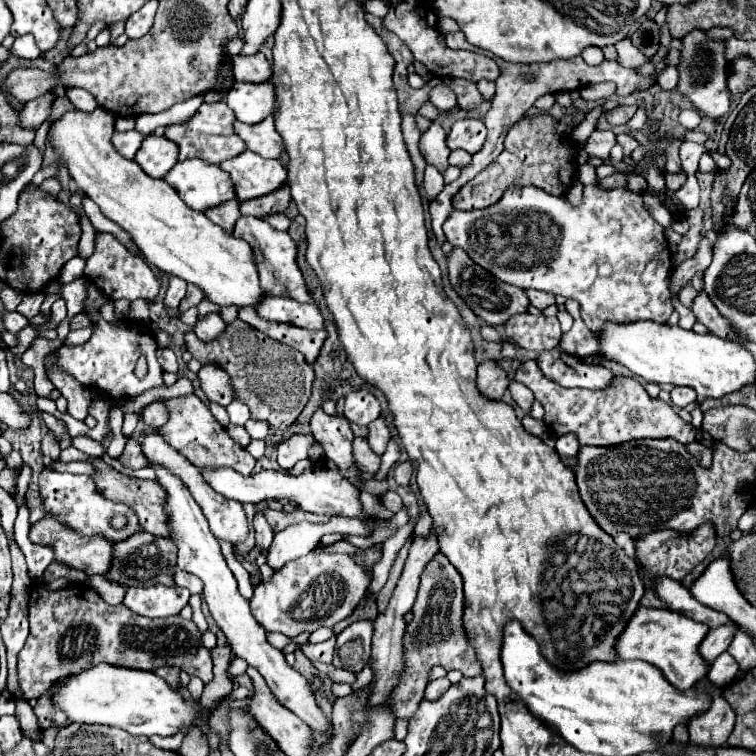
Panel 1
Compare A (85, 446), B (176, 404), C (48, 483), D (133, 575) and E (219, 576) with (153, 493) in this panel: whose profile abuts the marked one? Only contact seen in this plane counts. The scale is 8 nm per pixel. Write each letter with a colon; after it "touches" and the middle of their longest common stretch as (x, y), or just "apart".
A: touches (83, 452)
B: apart
C: touches (117, 501)
D: touches (155, 534)
E: touches (164, 507)

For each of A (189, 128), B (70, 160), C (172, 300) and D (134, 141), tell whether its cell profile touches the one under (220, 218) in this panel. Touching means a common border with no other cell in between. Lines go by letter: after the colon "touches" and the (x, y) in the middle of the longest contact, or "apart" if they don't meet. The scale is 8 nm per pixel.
A: apart
B: touches (215, 223)
C: apart
D: apart

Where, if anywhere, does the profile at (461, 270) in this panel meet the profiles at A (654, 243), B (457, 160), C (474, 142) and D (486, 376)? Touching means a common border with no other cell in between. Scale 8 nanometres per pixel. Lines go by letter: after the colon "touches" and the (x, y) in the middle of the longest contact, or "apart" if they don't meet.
A: touches (487, 270)
B: apart
C: apart
D: apart

